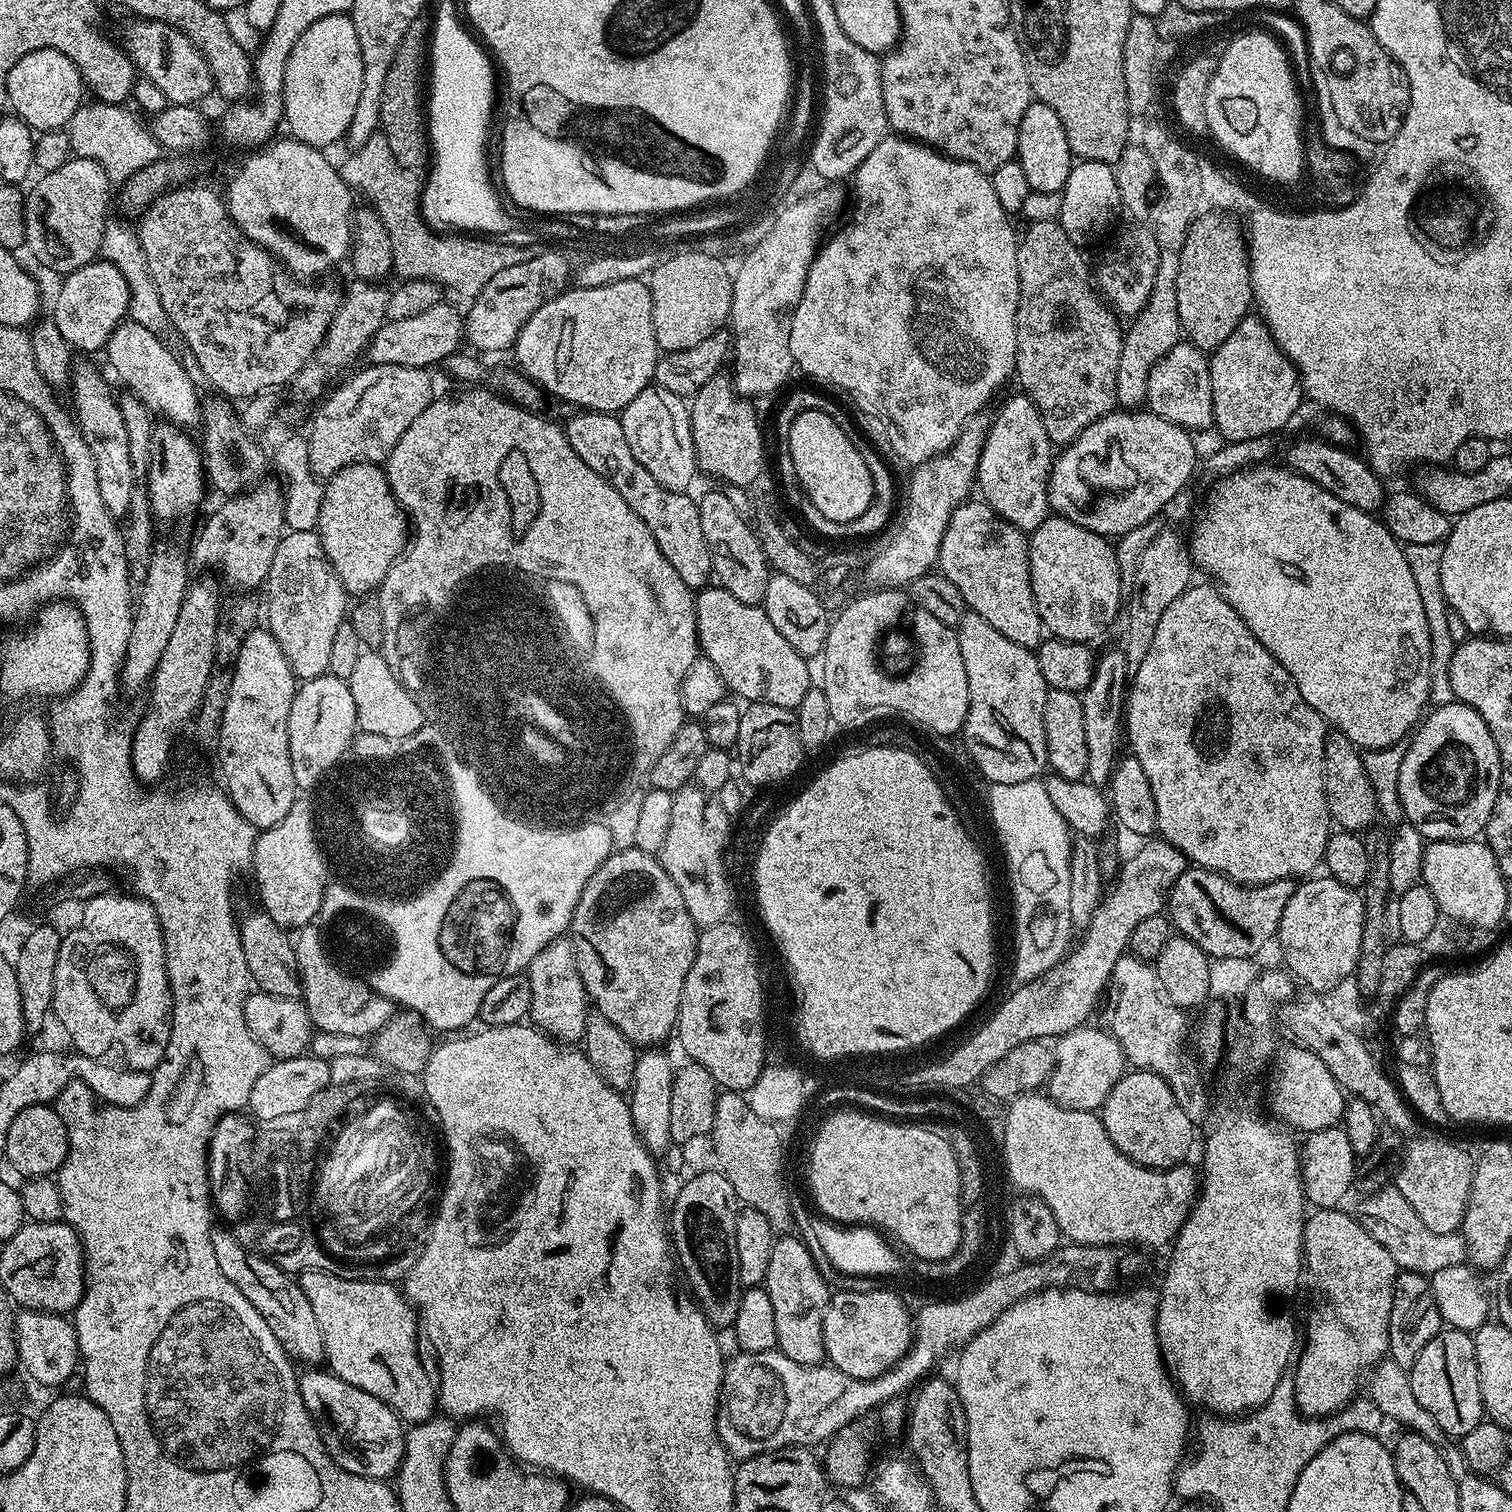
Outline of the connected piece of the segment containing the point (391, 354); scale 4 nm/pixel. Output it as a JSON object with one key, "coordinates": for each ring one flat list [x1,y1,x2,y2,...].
{"coordinates":[[439,302,414,318,389,320,384,323,378,334,374,334,374,338,368,343,366,356,372,364,431,369,432,364,443,365,447,356,453,356,455,352,461,351,465,340,464,316,461,309,459,312,454,305]]}

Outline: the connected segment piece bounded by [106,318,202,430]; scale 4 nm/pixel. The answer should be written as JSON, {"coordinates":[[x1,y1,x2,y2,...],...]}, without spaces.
{"coordinates":[[125,318,108,339,108,364,116,371,117,378,128,387,125,389,137,396,157,417,175,424,177,428,195,429,201,423,202,397,196,393,191,374,180,365,179,358,164,342,161,337,146,330,146,326,138,326,138,322]]}

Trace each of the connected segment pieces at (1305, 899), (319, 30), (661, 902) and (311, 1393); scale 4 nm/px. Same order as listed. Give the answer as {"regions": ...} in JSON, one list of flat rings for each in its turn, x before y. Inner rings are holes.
{"regions":[[[1327,874,1320,875,1297,883,1286,910,1282,910,1278,945,1284,955,1283,967,1299,983,1301,980,1305,989,1324,994,1356,971,1362,943,1363,898,1357,889]],[[339,12,330,14,326,18,318,18,314,26,306,29,294,42,294,50,290,50,290,58,284,64,284,118,283,123,288,124,291,139,300,140,303,144,309,144,311,148,321,150,327,149,327,144,332,144,335,140,343,141,348,134,350,118,354,118,354,109,358,106,358,97,362,94,362,50,358,47,358,34,354,30,354,22,351,15]],[[635,846,613,851,605,858,602,866,590,874,590,882,586,882,578,898,570,925,570,939,578,962,578,974,591,1007,614,1022,631,1044,663,1045,660,1043,673,1035,682,986,686,982,686,974,690,974,690,966,694,966,698,925,690,918,686,902,682,902,682,894,678,894,678,886,674,886,659,859]],[[320,1366,301,1371,298,1379,302,1402,308,1413,313,1418,320,1418,324,1412,328,1419,328,1429,325,1427,322,1432,324,1446,337,1466,371,1480,387,1481,395,1477,404,1457,406,1431,396,1411,374,1398,374,1394,366,1394,366,1390,358,1390,358,1386,350,1386,350,1382]]]}

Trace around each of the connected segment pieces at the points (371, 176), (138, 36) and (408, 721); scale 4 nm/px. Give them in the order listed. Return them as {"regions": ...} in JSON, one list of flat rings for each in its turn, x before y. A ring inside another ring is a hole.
{"regions":[[[377,131,360,149,351,153,345,164,339,165,340,177,349,188,365,196,367,203,382,218,386,234,390,234,390,246,394,250,392,271,401,281,422,279,432,280,441,289,453,288,467,298,475,297,494,278,494,274,527,262,536,256,537,249,519,248,516,244,503,244,500,238,473,238,468,234,442,235,424,221,421,212,422,180,410,168,404,168,390,151,384,133]],[[136,18,131,21,133,24,124,32,124,40,122,39,122,47,128,57,132,59,132,65,136,68,137,73,143,79,154,82,154,86,158,86,158,90,162,90,162,94,166,94,169,104,191,104,199,105,199,100,204,100,214,92,212,83,212,71,206,62,206,58,202,58,202,54,194,46,194,42,190,42,190,38,186,38,186,34,182,34,177,28,172,28,165,24,163,20,146,20]],[[361,651,358,663,348,679,350,695,354,697,356,722,361,732,382,734,385,738,410,738,417,735,425,727,422,710,418,710,418,702,406,690,406,686,391,668,386,658,379,651]]]}

